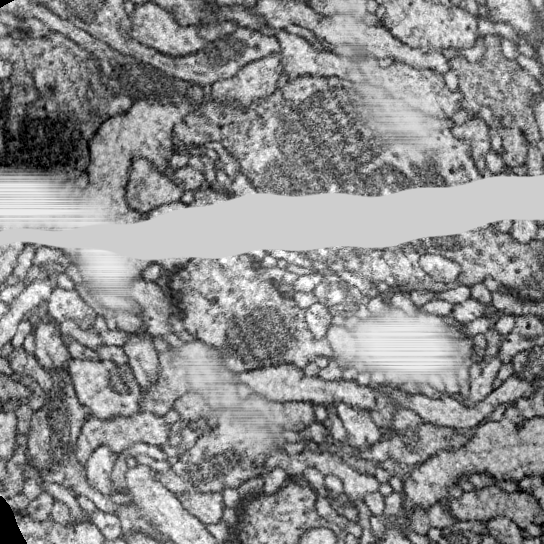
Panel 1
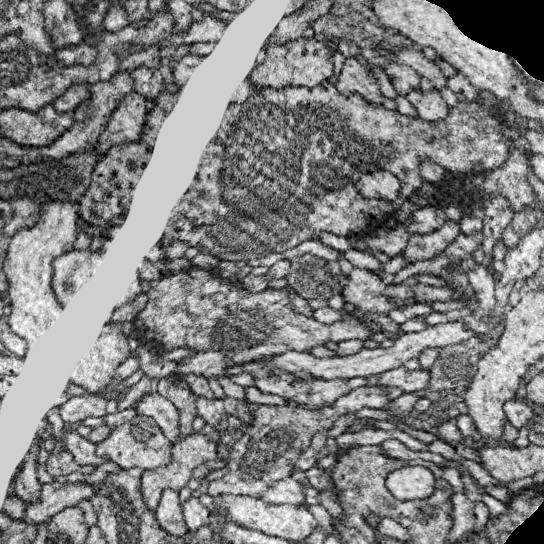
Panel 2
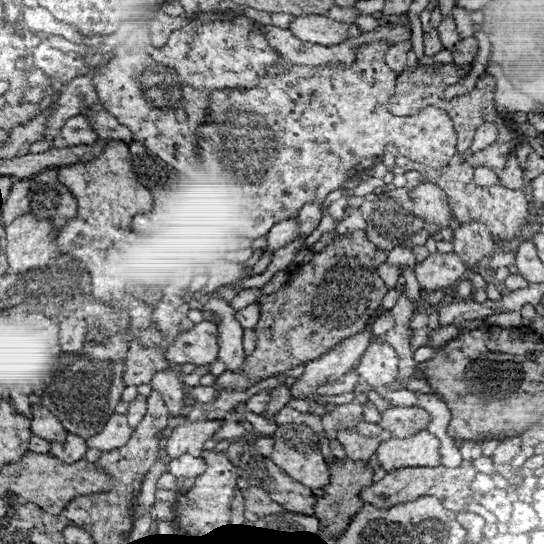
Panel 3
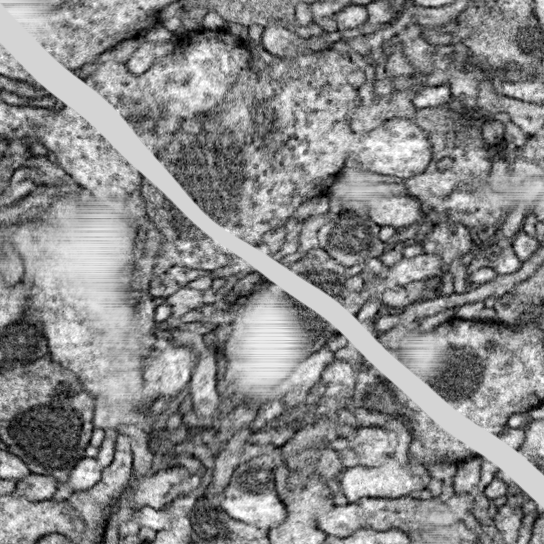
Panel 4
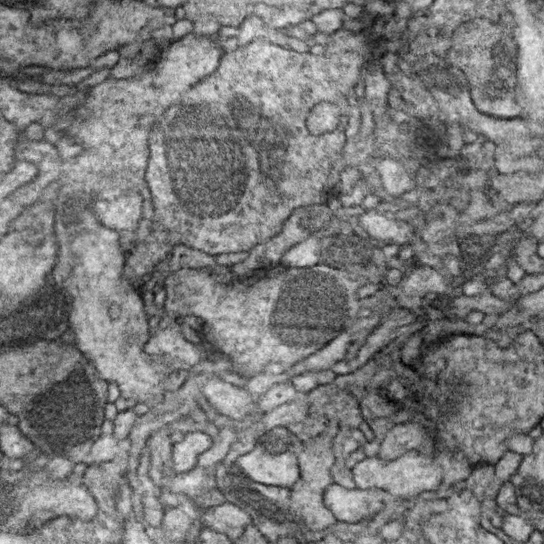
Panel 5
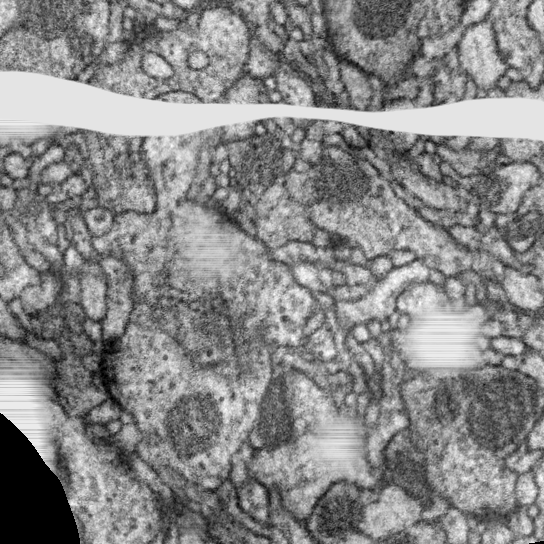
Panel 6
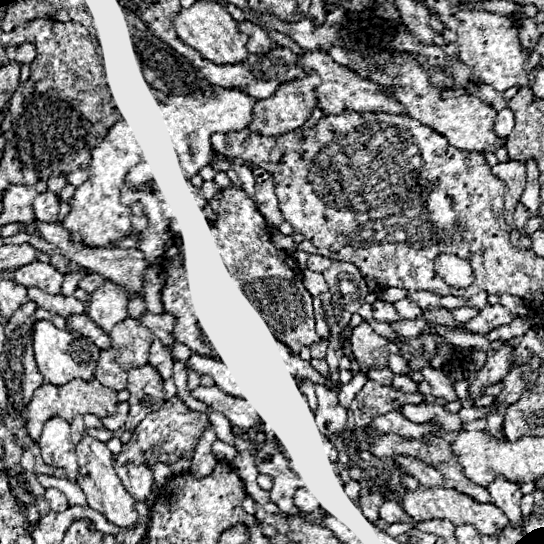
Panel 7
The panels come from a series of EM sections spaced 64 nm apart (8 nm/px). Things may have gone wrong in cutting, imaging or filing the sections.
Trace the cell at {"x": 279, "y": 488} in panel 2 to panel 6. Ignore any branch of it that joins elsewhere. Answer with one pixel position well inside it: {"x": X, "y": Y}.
{"x": 449, "y": 85}

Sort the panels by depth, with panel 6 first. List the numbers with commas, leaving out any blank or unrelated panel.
6, 3, 4, 5, 7, 1, 2

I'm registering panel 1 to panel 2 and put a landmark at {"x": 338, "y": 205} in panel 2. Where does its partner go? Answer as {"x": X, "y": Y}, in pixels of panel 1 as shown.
{"x": 396, "y": 262}

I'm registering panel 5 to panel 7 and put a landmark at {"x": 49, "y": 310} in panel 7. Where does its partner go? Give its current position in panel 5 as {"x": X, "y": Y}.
{"x": 226, "y": 453}

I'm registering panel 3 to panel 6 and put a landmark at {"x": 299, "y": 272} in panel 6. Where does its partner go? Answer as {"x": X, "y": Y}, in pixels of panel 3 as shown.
{"x": 281, "y": 231}

